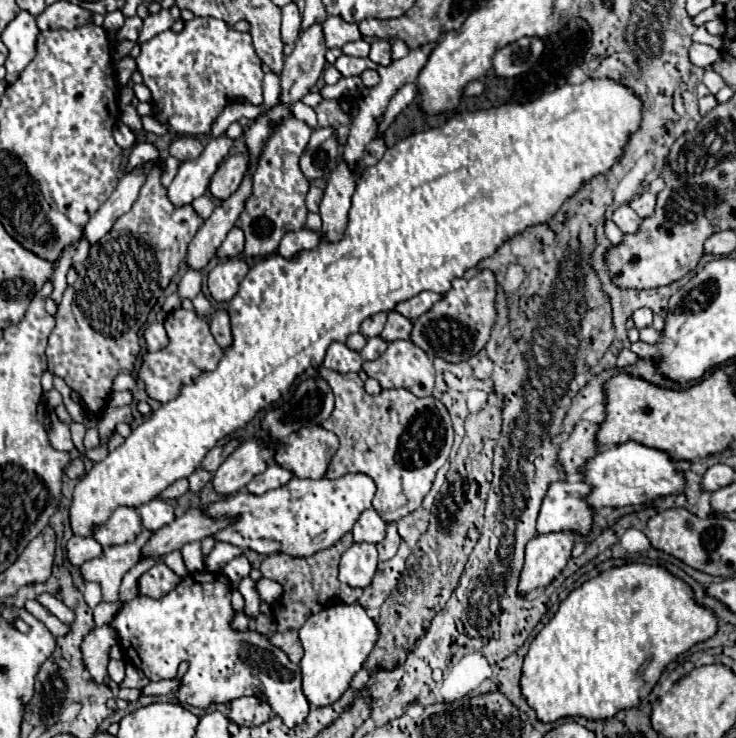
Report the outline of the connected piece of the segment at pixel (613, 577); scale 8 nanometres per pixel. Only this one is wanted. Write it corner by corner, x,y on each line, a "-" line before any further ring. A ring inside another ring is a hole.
638,562
614,566
572,590
552,620
534,638
524,658
522,694
542,722
554,722
564,716
606,720
622,708
640,704
656,686
662,670
694,644
712,638
718,622
716,612
700,606
694,600
694,590
666,568
-
648,656
654,656
654,660
644,666

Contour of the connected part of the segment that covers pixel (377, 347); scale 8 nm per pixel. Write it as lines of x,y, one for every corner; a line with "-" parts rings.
374,336
374,338
368,338
368,342
366,342
366,346
362,348
360,356
362,356
362,360
374,360
374,358
380,356
386,348
388,348
388,342
382,340
380,336

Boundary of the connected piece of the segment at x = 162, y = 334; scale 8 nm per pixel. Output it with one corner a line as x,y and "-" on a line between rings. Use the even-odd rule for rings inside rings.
154,322
150,324
146,330
144,330
144,340
146,340
146,346
150,352
158,350
158,348
164,348
166,346
166,330
162,324

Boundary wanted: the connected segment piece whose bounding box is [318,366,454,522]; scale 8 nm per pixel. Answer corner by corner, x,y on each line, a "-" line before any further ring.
324,366
318,368
318,376
322,376
330,384
334,398
336,398
336,406
334,406
330,418
322,422
322,428
332,430
340,440
340,448
332,456
326,476
338,478
348,472
368,474
376,482
376,488
378,488
372,506
386,522
398,520
398,518
414,512
422,504
422,498
432,488
436,472
448,460
448,454
450,454
450,448
454,442
452,420
450,420
446,406
434,396
418,398
404,388
382,390
380,394
370,396
370,394
366,394
364,382
358,378
358,374
340,374
340,372
328,370

